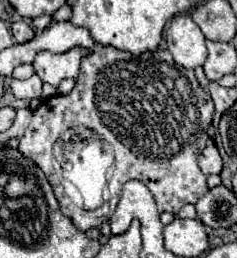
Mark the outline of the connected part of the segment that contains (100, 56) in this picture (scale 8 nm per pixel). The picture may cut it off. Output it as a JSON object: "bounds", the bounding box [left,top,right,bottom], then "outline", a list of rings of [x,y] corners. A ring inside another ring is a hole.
{"bounds":[18,46,214,232],"outline":[[[110,46],[98,48],[100,50],[88,52],[82,58],[80,76],[70,94],[56,94],[54,98],[42,100],[42,104],[34,110],[32,122],[20,138],[18,150],[46,174],[62,214],[68,216],[82,232],[100,228],[110,220],[120,200],[122,186],[132,178],[148,186],[160,212],[176,216],[182,206],[196,204],[198,198],[210,190],[196,158],[206,148],[214,102],[198,84],[194,70],[178,66],[166,50],[134,56]],[[118,136],[136,136],[136,154],[132,154],[132,150],[126,148],[126,142],[120,142]]]}

